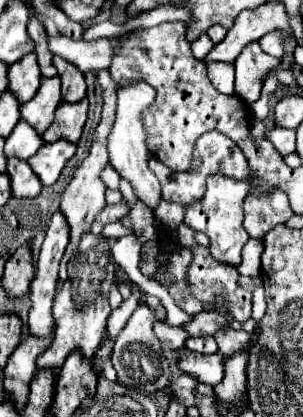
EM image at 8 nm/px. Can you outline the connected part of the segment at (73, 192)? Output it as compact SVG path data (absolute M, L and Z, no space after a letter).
M100 70L100 72L98 72L98 82L100 82L100 86L102 86L102 90L104 90L102 120L100 120L100 124L98 124L98 128L96 128L96 132L94 132L94 140L92 140L90 154L88 154L88 158L78 166L78 170L74 172L74 178L72 178L70 184L66 186L66 190L64 190L64 194L62 194L62 204L60 204L60 210L64 212L64 216L66 216L68 224L70 224L70 244L68 244L66 256L62 258L62 264L60 264L60 278L62 278L62 282L64 282L64 278L66 278L66 264L68 264L68 260L74 256L74 252L76 252L80 240L82 240L82 234L84 234L86 230L90 230L90 226L92 226L96 214L106 206L106 202L104 202L104 190L106 190L106 186L104 186L104 182L100 180L100 172L102 172L102 168L108 164L106 140L108 140L108 134L110 134L112 126L114 126L114 116L116 116L116 90L118 90L118 84L112 80L112 76L110 76L108 70Z

